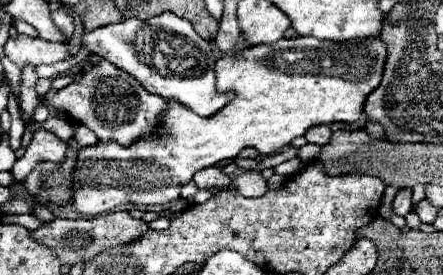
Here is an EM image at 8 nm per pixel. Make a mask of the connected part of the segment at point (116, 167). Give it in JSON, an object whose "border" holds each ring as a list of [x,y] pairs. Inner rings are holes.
{"border":[[[313,37],[279,39],[273,45],[255,45],[239,53],[227,55],[217,61],[217,89],[235,89],[237,97],[227,103],[219,113],[203,119],[183,107],[181,103],[169,101],[165,119],[161,123],[159,135],[141,137],[131,147],[117,147],[117,143],[97,143],[93,147],[83,147],[77,157],[75,167],[75,191],[73,205],[83,215],[109,213],[119,205],[165,205],[179,199],[181,187],[193,179],[199,169],[217,165],[219,161],[231,161],[241,149],[253,147],[261,155],[279,153],[295,137],[305,135],[313,125],[331,123],[355,123],[361,113],[365,99],[375,91],[383,77],[383,67],[387,59],[387,45],[383,39],[361,39],[361,43],[329,43]]]}

